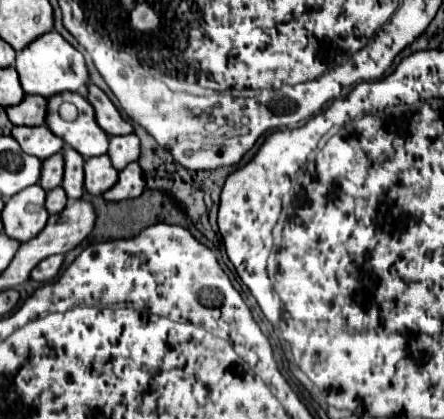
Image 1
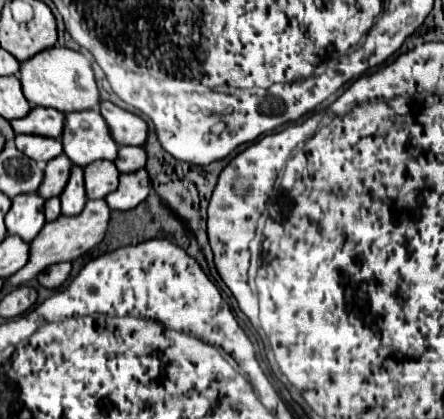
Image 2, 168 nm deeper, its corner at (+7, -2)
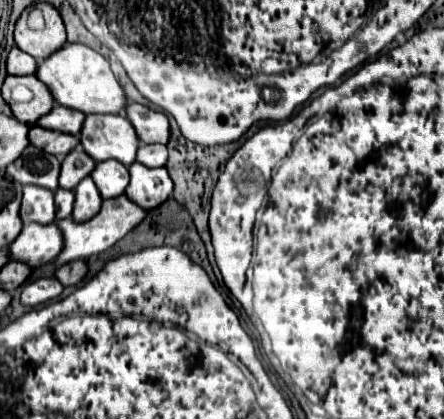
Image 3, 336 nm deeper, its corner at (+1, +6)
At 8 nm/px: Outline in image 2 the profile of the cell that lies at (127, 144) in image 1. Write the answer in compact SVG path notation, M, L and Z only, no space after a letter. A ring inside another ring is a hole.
M122 146L120 148L120 154L116 158L116 168L120 172L136 172L140 168L146 166L146 150L144 148L138 148L138 146Z

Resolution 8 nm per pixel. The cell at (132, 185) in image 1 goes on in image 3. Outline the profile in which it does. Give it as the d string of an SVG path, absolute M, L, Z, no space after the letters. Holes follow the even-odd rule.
M130 164L130 184L126 188L126 196L142 206L144 210L152 210L160 206L172 192L172 180L164 168L148 168L144 164Z

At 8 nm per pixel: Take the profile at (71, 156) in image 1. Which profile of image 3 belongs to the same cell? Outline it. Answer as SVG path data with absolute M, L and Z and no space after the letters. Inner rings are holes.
M86 176L74 190L76 194L76 200L74 200L74 210L72 210L72 218L76 222L84 222L84 220L90 220L98 210L100 210L100 204L102 204L102 196L98 194L98 188L94 186L92 178Z

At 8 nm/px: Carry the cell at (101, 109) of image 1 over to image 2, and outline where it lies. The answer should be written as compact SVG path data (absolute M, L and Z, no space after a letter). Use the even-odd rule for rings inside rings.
M102 102L100 114L108 122L110 132L120 146L144 146L146 144L148 124L140 116L126 112L112 102Z

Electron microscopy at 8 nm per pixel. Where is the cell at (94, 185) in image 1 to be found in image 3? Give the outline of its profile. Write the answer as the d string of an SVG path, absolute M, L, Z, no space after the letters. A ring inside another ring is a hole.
M104 160L98 162L94 172L90 174L102 198L114 198L124 194L128 186L128 168L118 160Z

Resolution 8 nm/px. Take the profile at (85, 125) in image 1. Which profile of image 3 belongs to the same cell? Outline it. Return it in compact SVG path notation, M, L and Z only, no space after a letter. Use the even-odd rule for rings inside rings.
M88 114L80 130L80 144L96 162L114 158L124 166L130 166L136 160L140 140L126 116Z

